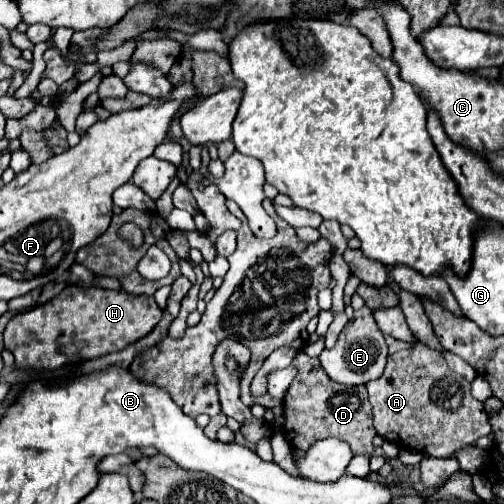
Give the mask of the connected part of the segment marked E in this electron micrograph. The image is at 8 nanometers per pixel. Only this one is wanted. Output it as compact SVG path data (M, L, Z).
M364 305L346 323L346 327L342 329L342 333L340 333L340 337L336 341L336 347L322 351L320 361L322 361L322 367L328 373L328 377L334 379L336 383L366 385L368 381L374 381L374 379L378 379L384 373L386 357L388 357L388 347L386 347L384 335L378 329L372 311Z

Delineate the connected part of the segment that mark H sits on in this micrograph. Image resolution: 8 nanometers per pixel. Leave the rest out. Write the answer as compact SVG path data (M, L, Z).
M70 285L46 305L12 317L4 331L4 347L12 351L20 369L56 371L62 365L76 363L78 357L82 361L96 359L146 337L158 325L162 313L154 297L148 295Z

